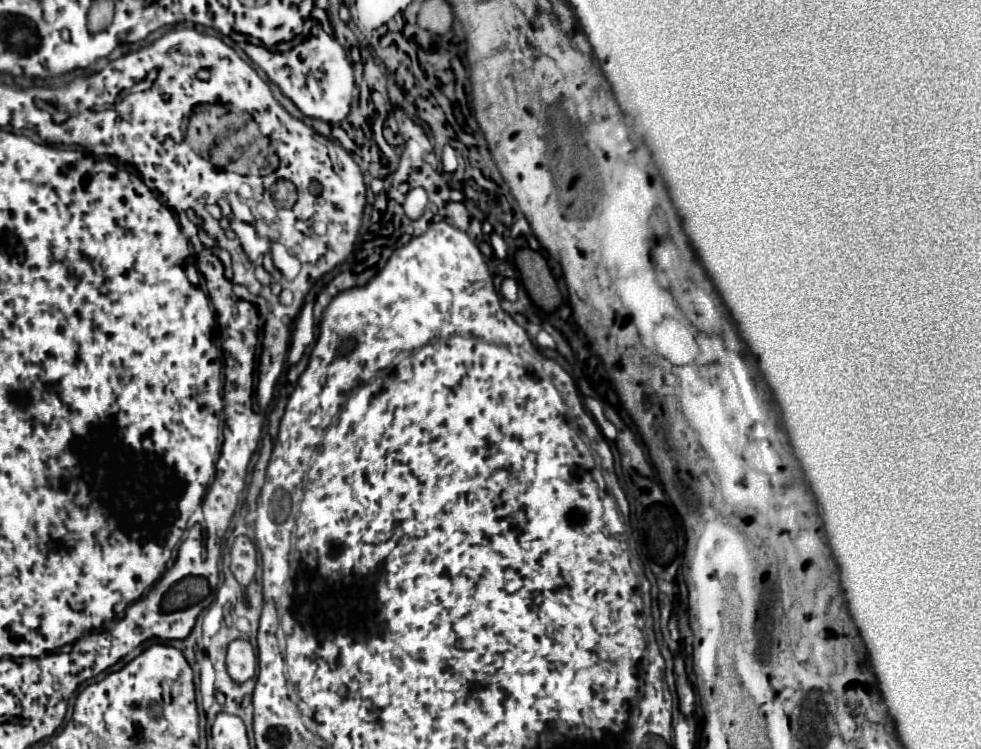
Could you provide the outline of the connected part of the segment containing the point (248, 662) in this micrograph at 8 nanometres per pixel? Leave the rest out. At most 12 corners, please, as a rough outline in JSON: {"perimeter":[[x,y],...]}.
{"perimeter":[[250,643],[228,645],[226,669],[234,683],[254,677],[256,655]]}

